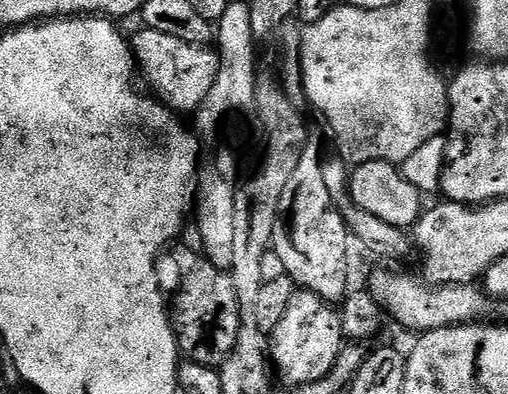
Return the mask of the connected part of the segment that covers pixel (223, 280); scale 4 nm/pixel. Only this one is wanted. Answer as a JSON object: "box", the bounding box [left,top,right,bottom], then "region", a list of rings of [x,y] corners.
{"box":[169,250,240,369],"region":[[[187,250],[184,253],[179,260],[179,289],[175,292],[175,304],[173,300],[169,308],[175,341],[186,359],[218,369],[225,358],[229,358],[237,342],[240,326],[237,290],[230,271],[213,266],[202,252]]]}

